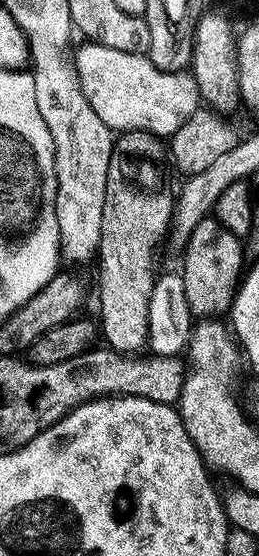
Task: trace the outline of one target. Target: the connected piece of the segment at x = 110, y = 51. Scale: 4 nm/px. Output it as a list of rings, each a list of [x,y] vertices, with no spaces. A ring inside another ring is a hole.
[[[97,43],[82,44],[86,45],[80,46],[78,50],[75,48],[72,53],[74,69],[78,72],[78,82],[88,103],[92,103],[92,111],[96,111],[100,119],[104,119],[109,129],[115,131],[143,129],[144,132],[153,133],[159,139],[170,139],[176,130],[200,108],[198,82],[189,72],[166,73],[158,70],[141,52],[116,51],[112,47],[104,47]]]

